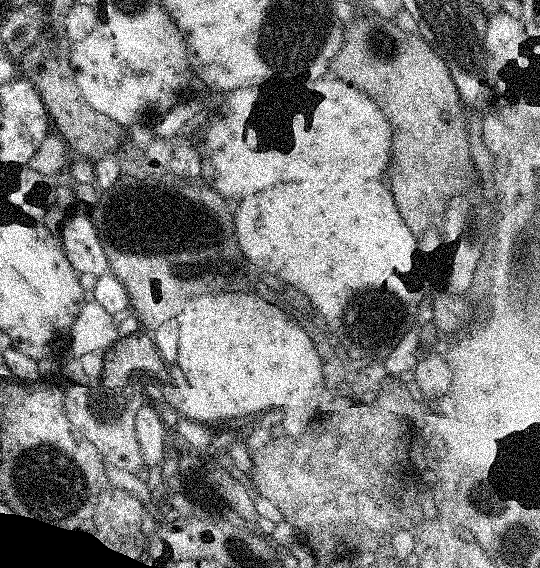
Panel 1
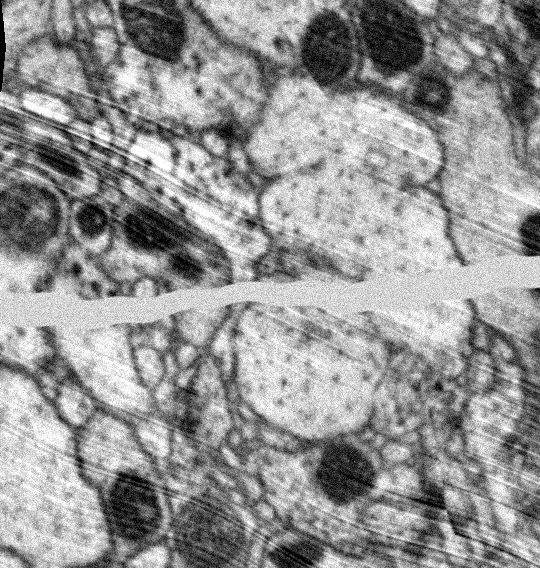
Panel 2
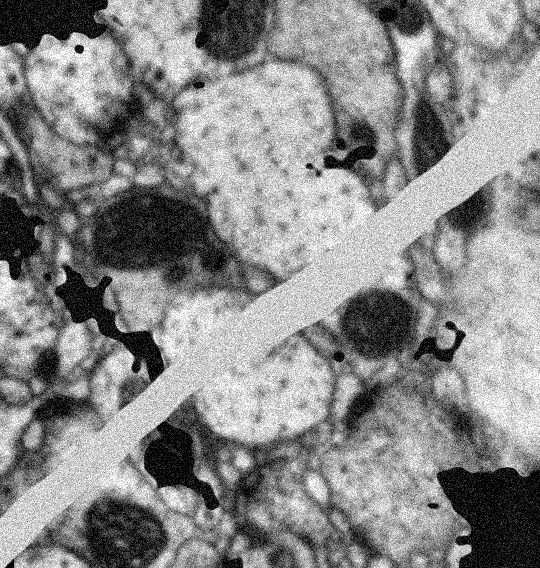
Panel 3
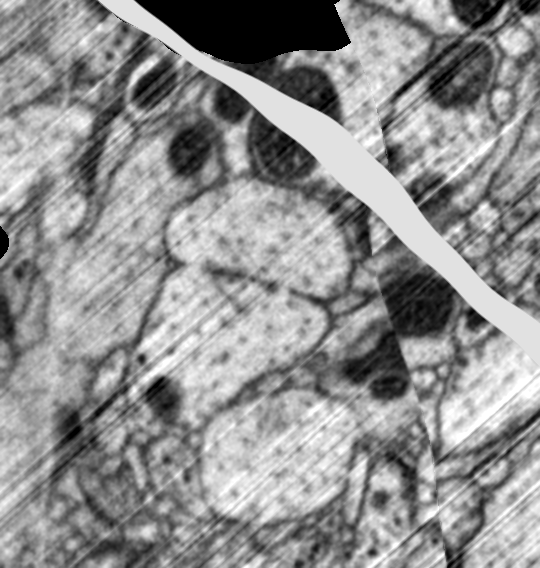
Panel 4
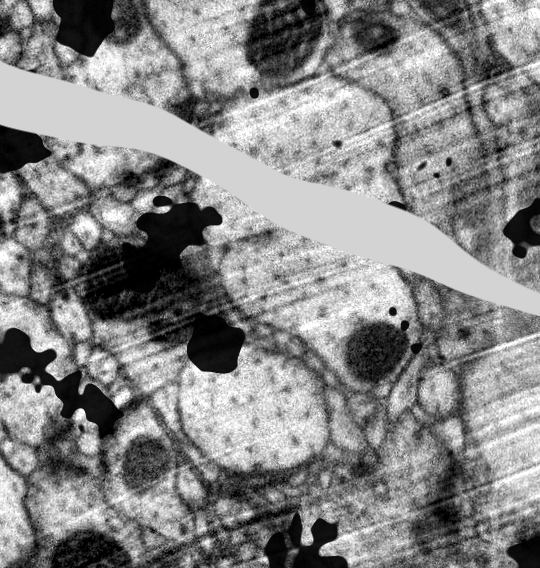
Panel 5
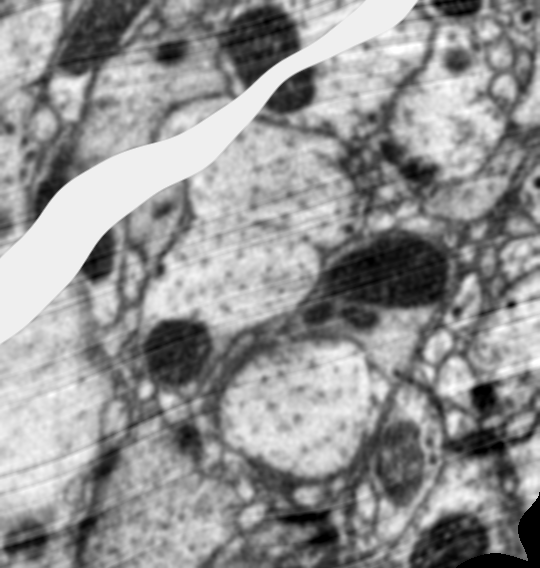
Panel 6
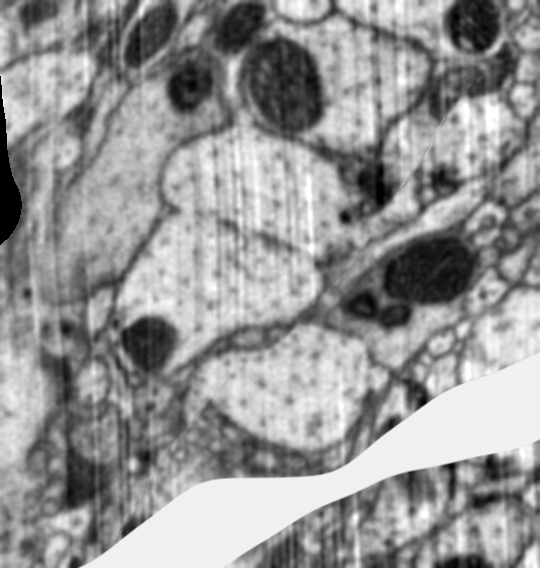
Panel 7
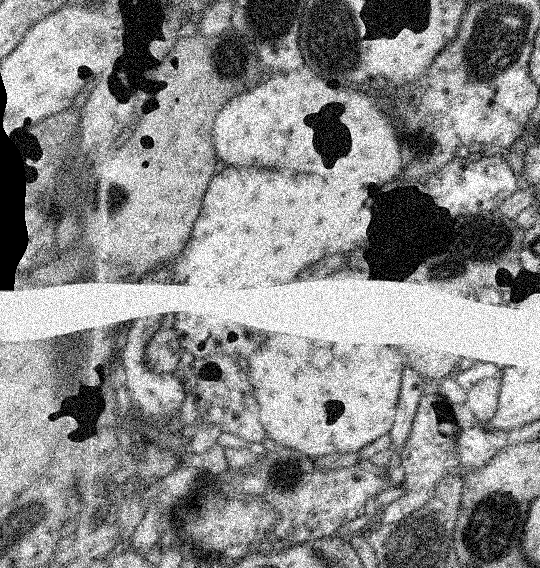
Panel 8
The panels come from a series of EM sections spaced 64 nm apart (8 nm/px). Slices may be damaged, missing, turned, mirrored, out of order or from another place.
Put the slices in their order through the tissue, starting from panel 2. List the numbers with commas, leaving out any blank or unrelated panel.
2, 8, 4, 7, 5, 1, 6, 3

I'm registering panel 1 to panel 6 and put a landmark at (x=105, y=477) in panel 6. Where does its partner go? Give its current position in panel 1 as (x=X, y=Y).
(x=405, y=437)

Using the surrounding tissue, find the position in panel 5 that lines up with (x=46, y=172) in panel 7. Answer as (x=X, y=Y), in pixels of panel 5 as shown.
(x=517, y=134)

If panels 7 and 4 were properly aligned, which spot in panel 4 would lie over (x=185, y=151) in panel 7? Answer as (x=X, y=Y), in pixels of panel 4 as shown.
(x=189, y=207)

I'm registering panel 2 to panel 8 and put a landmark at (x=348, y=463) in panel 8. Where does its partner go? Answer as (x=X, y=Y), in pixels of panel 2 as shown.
(x=282, y=446)

